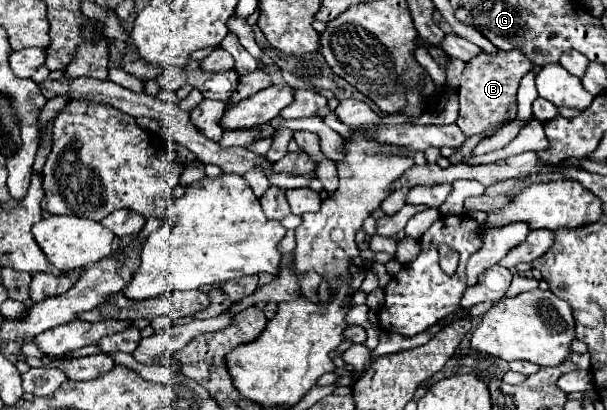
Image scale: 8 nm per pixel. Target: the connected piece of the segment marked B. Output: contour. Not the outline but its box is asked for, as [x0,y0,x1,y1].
[457,50,533,136]

